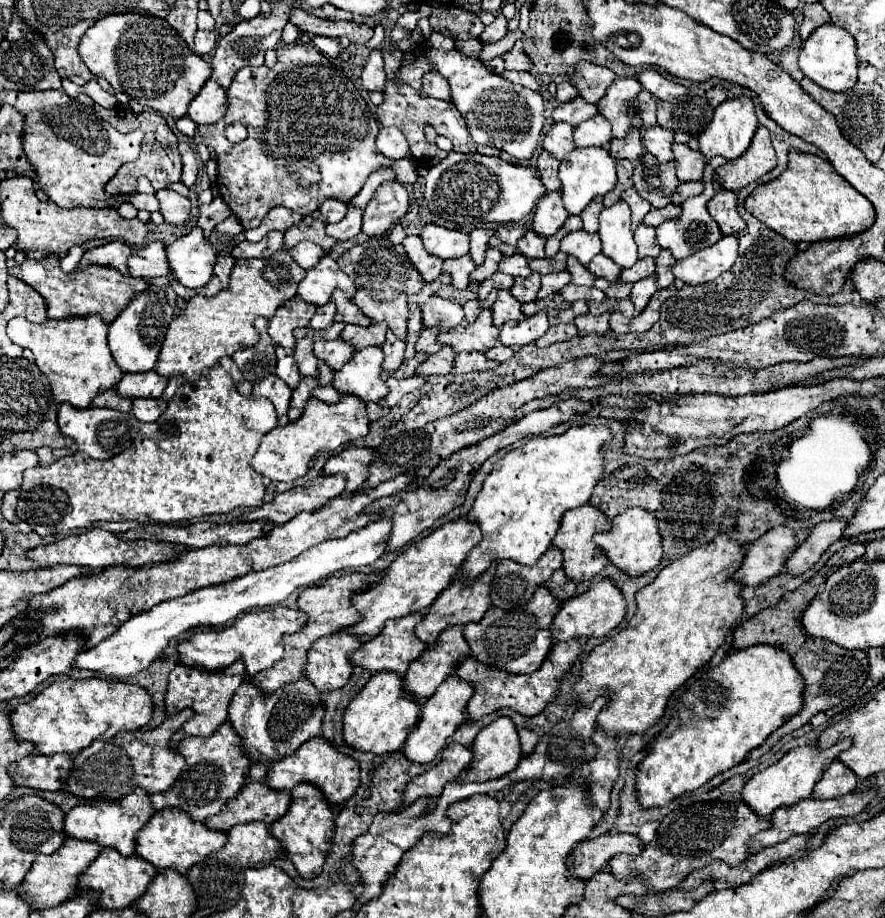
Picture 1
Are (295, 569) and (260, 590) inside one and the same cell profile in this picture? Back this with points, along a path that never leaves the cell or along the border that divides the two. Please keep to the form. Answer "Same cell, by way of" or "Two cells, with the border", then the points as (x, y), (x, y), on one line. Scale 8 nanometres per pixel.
Same cell, by way of (279, 586)

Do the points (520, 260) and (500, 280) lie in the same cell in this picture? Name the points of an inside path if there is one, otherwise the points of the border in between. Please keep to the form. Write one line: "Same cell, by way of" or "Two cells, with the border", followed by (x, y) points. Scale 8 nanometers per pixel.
Two cells, with the border (499, 271), (515, 277)

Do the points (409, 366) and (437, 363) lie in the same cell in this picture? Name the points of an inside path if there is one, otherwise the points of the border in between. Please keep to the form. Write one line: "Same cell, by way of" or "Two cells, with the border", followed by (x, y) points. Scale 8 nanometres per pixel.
Two cells, with the border (416, 374), (416, 368), (418, 368), (418, 366), (422, 364), (422, 362), (425, 362), (428, 359), (429, 355)

